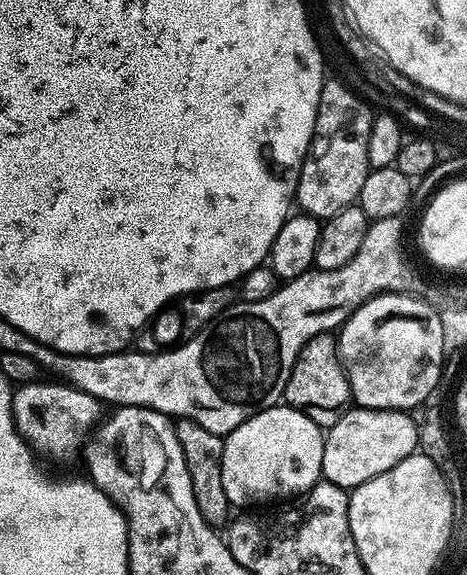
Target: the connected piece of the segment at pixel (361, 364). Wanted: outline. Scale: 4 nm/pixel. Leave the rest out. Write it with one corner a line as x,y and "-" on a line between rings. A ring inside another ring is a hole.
387,291
384,295
375,295
368,299
366,303
359,309
355,309
350,313
348,319
342,322
337,335
337,352
341,358
341,364
345,370
345,376
349,382
349,394
352,402
359,407
370,407
371,409
379,409
380,411
409,411
411,407
426,402
428,395
433,390
438,390
437,369
440,363
441,343
445,336
443,335
442,326
439,325
440,313
426,298
420,294
405,295
401,291

